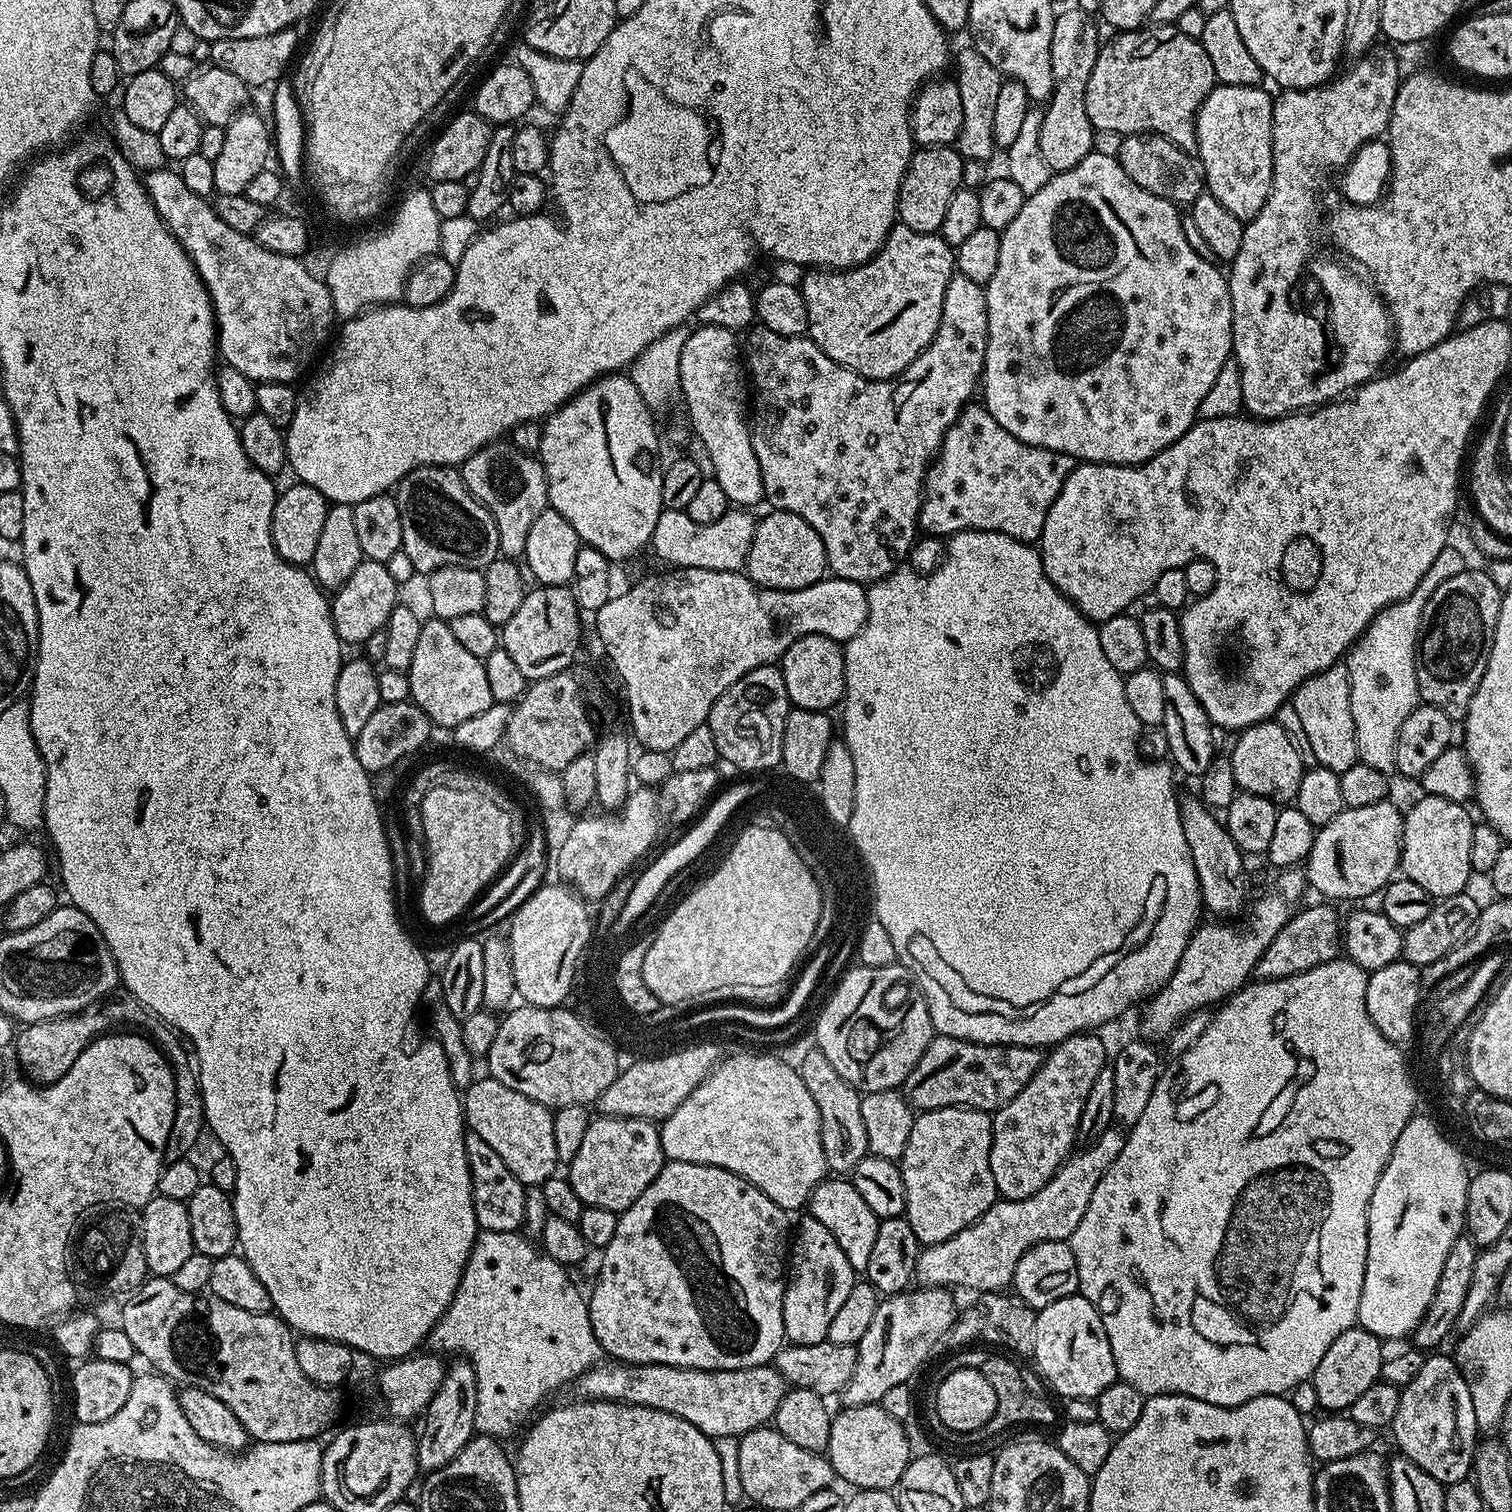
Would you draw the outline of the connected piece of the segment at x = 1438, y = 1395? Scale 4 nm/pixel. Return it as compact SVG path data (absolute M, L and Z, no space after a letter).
M1440 1354L1429 1355L1418 1374L1414 1374L1407 1386L1400 1389L1398 1414L1394 1414L1390 1435L1396 1439L1396 1444L1400 1447L1397 1448L1399 1455L1410 1458L1414 1466L1426 1470L1426 1474L1430 1474L1430 1478L1434 1478L1439 1484L1446 1485L1469 1479L1472 1460L1476 1457L1478 1429L1474 1418L1474 1401L1470 1399L1469 1380L1460 1371L1451 1355L1436 1355Z

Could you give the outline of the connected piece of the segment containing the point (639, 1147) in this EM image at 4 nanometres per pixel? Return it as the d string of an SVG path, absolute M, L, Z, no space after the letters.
M601 1115L589 1123L582 1137L582 1147L567 1165L566 1178L574 1186L574 1194L586 1206L602 1206L602 1210L626 1211L654 1182L666 1163L659 1127L651 1120Z

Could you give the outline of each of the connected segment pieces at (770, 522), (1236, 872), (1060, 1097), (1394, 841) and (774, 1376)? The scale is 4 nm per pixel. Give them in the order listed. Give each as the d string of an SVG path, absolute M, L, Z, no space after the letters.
M769 511L769 516L760 516L754 538L750 542L746 574L761 588L773 588L789 592L810 586L825 579L826 561L824 543L816 531L798 514Z
M1199 795L1179 797L1180 827L1186 834L1186 846L1190 846L1190 858L1194 862L1194 870L1198 874L1200 899L1203 907L1208 907L1216 918L1232 918L1245 911L1249 903L1248 872L1244 869L1245 853L1230 838L1221 817L1209 808Z
M1096 1034L1068 1036L1045 1055L1038 1074L1024 1089L992 1116L990 1170L1003 1199L1021 1200L1038 1194L1063 1166L1077 1143L1079 1119L1090 1086L1105 1066L1104 1044Z
M1387 799L1374 802L1374 806L1345 808L1338 818L1319 825L1314 846L1306 861L1307 883L1312 892L1321 892L1324 895L1321 897L1332 902L1360 900L1363 896L1375 897L1397 875L1404 812L1392 803L1391 799Z
M600 1362L578 1377L574 1389L577 1397L586 1400L617 1400L619 1404L637 1404L673 1412L710 1438L739 1438L750 1430L765 1427L775 1417L786 1385L775 1366L767 1364L742 1370L707 1372L701 1368L675 1368L665 1364Z

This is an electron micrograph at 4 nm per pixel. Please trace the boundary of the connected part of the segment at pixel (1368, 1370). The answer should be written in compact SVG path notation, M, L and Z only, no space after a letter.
M1353 1326L1334 1342L1330 1342L1330 1350L1322 1354L1322 1362L1314 1370L1310 1387L1316 1395L1318 1403L1332 1414L1340 1414L1351 1409L1352 1403L1362 1395L1370 1386L1374 1386L1381 1379L1380 1367L1386 1359L1385 1345L1374 1334L1370 1334L1359 1326Z

